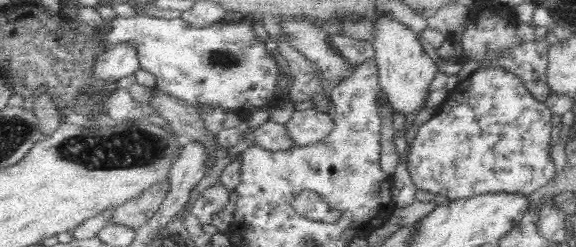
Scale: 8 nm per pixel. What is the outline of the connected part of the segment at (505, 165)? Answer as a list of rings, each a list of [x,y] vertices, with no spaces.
[[[479,66],[468,78],[460,80],[435,114],[409,136],[406,163],[413,183],[419,190],[446,196],[450,201],[495,192],[530,196],[556,174],[551,158],[552,116],[547,105],[533,97],[519,75],[501,67]]]

